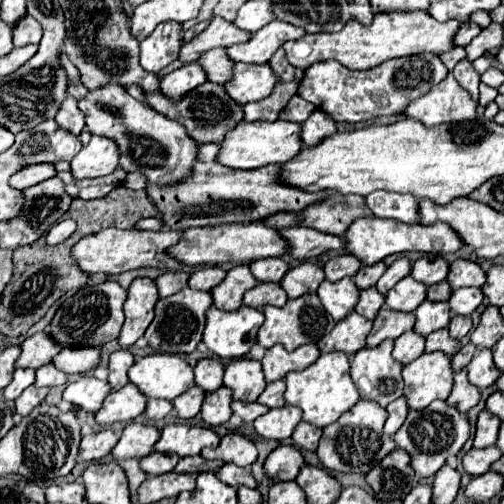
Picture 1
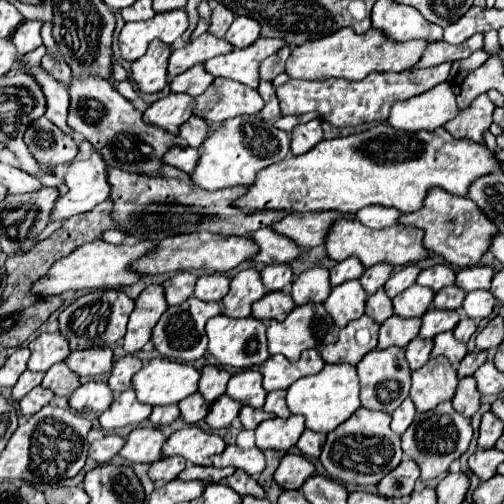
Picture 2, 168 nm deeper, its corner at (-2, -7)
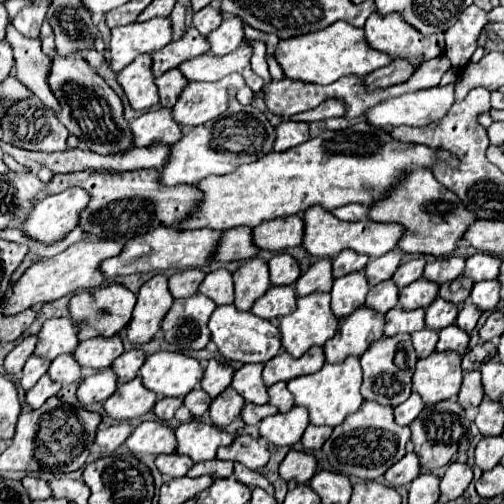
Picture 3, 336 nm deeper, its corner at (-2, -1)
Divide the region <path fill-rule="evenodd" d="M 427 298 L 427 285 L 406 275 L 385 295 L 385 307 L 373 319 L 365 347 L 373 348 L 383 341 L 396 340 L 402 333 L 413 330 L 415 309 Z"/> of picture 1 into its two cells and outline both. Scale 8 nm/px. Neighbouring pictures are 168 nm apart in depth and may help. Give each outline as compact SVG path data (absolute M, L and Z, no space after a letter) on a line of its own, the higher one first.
M406 275L385 295L385 307L393 311L415 312L427 298L427 285Z
M383 307L373 319L372 330L367 335L365 347L373 348L383 341L396 340L402 333L413 330L415 312L393 311Z

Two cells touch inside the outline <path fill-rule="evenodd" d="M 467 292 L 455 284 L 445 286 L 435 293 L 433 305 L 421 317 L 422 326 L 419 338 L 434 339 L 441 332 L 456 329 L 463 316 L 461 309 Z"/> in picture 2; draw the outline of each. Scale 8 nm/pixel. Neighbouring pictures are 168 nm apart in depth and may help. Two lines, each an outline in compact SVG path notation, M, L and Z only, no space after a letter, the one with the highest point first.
M455 284L445 286L442 290L435 293L433 307L461 312L466 295L467 292Z
M431 305L421 317L422 326L419 338L434 339L441 332L453 331L462 316L462 312L457 310L438 309Z

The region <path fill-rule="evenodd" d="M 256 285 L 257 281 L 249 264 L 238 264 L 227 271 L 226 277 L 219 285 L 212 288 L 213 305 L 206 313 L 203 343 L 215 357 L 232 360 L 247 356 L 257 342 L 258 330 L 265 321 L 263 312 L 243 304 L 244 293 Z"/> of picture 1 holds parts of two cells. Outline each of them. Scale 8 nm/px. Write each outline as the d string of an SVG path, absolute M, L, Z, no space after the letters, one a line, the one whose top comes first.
M238 264L227 271L219 285L212 288L213 305L221 311L236 311L243 304L244 293L256 285L249 264Z
M242 304L236 311L221 311L211 305L206 313L203 343L217 358L232 360L247 356L264 321L258 308Z

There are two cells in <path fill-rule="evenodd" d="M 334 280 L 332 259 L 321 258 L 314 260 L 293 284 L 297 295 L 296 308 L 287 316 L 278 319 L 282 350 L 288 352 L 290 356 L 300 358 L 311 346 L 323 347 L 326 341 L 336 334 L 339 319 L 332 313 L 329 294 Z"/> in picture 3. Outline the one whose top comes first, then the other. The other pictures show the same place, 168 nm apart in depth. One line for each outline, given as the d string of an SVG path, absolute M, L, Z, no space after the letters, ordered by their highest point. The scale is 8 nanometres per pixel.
M332 259L314 260L308 269L301 273L293 284L297 297L309 296L316 292L329 293L335 278L332 274Z
M313 293L309 296L297 297L296 308L287 316L278 319L282 350L294 358L300 358L311 346L323 347L337 332L339 319L331 310L329 293Z

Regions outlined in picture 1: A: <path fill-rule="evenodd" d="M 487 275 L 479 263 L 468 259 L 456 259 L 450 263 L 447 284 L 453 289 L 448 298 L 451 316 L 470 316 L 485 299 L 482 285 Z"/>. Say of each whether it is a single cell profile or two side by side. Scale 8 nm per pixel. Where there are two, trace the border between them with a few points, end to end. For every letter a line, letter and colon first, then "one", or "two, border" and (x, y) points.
A: two, border (480, 288), (471, 285), (453, 290)

